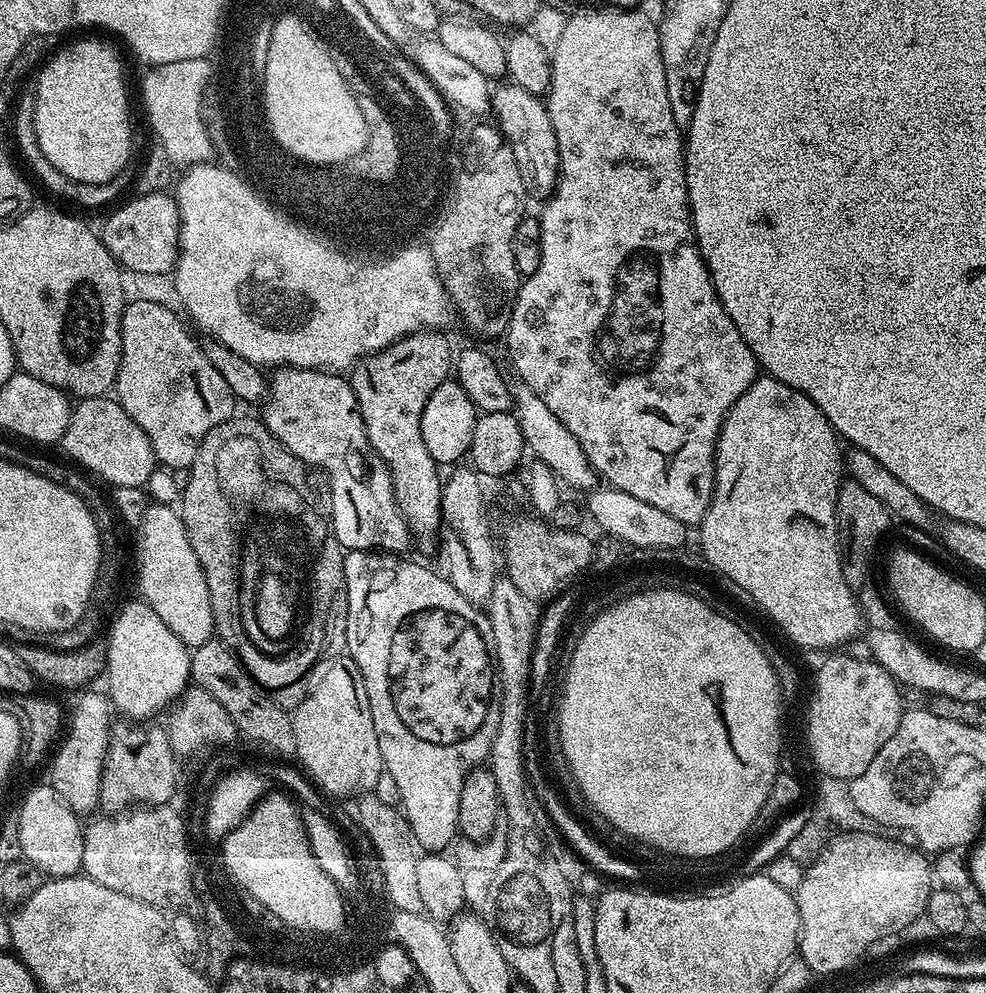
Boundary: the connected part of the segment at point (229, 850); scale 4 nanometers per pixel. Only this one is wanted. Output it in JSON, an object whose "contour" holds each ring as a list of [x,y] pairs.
{"contour":[[[268,794],[222,841],[224,847],[223,867],[233,873],[237,880],[254,893],[260,902],[272,907],[273,912],[280,912],[283,920],[299,927],[335,927],[338,922],[338,900],[335,889],[330,887],[331,879],[318,866],[314,854],[309,851],[308,839],[302,834],[301,813],[295,808],[287,795]]]}

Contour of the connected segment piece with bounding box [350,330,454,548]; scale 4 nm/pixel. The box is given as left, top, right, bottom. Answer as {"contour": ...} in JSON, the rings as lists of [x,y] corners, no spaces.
{"contour":[[[421,330],[418,332],[409,332],[408,335],[400,340],[395,340],[390,346],[386,346],[381,352],[371,352],[368,356],[363,356],[356,365],[350,370],[350,383],[354,394],[356,395],[356,408],[360,411],[360,417],[364,423],[366,430],[366,438],[368,439],[369,449],[374,453],[375,459],[387,466],[388,473],[392,476],[392,495],[396,497],[396,505],[400,507],[400,513],[404,515],[404,521],[408,524],[408,531],[413,537],[420,539],[420,544],[424,548],[428,548],[437,539],[438,533],[441,531],[441,487],[442,474],[436,460],[430,458],[430,450],[426,450],[426,442],[422,442],[422,410],[426,410],[426,402],[430,402],[430,394],[434,394],[434,390],[438,390],[438,386],[442,386],[444,380],[449,379],[450,373],[454,368],[454,348],[448,345],[448,340],[444,337],[445,333],[440,330]]]}

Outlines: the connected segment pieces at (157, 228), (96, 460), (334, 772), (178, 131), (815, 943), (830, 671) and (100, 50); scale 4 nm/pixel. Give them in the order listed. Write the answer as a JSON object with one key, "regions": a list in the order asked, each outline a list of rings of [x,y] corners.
{"regions":[[[[155,192],[145,196],[137,195],[136,200],[124,204],[104,224],[102,239],[110,254],[125,269],[141,272],[144,276],[160,276],[163,272],[171,273],[176,266],[176,257],[180,255],[180,215],[175,199],[164,192]]],[[[108,394],[83,397],[73,407],[72,417],[64,431],[62,447],[69,461],[77,460],[72,462],[93,477],[101,476],[112,488],[144,488],[150,474],[158,467],[150,438],[146,438],[138,422],[134,422],[134,418],[130,418],[130,414],[126,414],[119,402]]],[[[341,655],[341,660],[336,660],[320,677],[316,680],[316,685],[308,692],[308,697],[301,702],[296,708],[296,713],[291,713],[290,719],[292,721],[292,733],[294,734],[294,742],[296,743],[294,749],[294,756],[300,759],[298,761],[299,767],[310,777],[312,784],[319,789],[321,793],[327,794],[329,792],[332,796],[352,796],[351,798],[359,798],[365,794],[371,793],[372,788],[379,782],[380,776],[385,775],[384,763],[382,762],[382,750],[378,750],[378,734],[374,730],[374,718],[370,714],[370,702],[366,694],[366,686],[362,682],[362,674],[358,670],[358,666],[354,663],[348,655]]],[[[188,60],[188,64],[168,64],[168,68],[149,67],[140,92],[144,95],[144,112],[155,139],[166,150],[173,165],[207,164],[213,159],[212,144],[201,120],[196,120],[196,100],[200,100],[200,84],[208,76],[208,64]]],[[[875,831],[846,832],[833,837],[817,854],[816,860],[807,865],[802,886],[798,886],[794,893],[800,915],[800,932],[806,938],[805,954],[808,961],[814,962],[816,972],[839,968],[841,962],[853,960],[856,952],[864,949],[866,941],[881,935],[882,930],[895,928],[898,931],[900,926],[917,923],[925,915],[934,889],[929,857],[911,843],[899,844],[888,836],[878,835]]],[[[832,654],[828,661],[821,666],[816,672],[816,685],[812,688],[812,701],[808,704],[808,752],[812,755],[812,760],[816,763],[816,768],[820,771],[821,777],[830,779],[842,779],[851,782],[854,778],[858,778],[858,774],[862,774],[862,770],[866,770],[866,766],[870,766],[870,762],[874,762],[874,758],[878,754],[878,750],[882,750],[882,746],[886,746],[886,742],[894,734],[894,730],[898,730],[898,722],[905,714],[906,705],[900,701],[901,685],[893,680],[892,676],[873,659],[862,660],[859,655],[852,656],[836,656],[840,654]]],[[[80,40],[77,44],[72,44],[69,48],[61,50],[57,56],[52,56],[44,64],[44,69],[40,72],[40,77],[34,80],[36,85],[36,105],[34,106],[34,130],[38,138],[38,146],[42,154],[46,154],[46,162],[54,166],[66,178],[86,182],[87,184],[105,184],[108,180],[114,179],[119,172],[125,171],[129,166],[128,159],[132,156],[132,120],[128,117],[128,92],[124,89],[124,68],[120,65],[120,60],[116,57],[116,52],[112,48],[107,48],[104,44],[99,44],[96,40]]]]}

